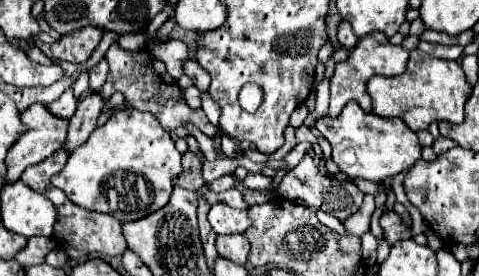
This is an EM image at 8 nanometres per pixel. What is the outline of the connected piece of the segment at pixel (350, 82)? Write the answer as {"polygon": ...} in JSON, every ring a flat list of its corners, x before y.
{"polygon":[[369,33,367,37,359,39,355,49,351,51,349,59,335,65,335,73,331,77,331,105,327,115,337,117,341,113,341,107,347,101,357,101,363,111,371,111,371,99,367,95,367,81,373,75,399,75,407,67,409,51,405,51,401,45,391,45,389,39,383,33]]}

